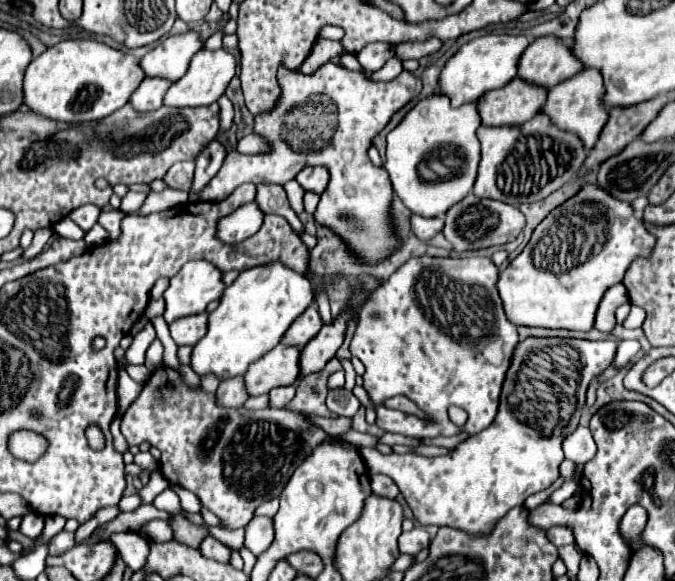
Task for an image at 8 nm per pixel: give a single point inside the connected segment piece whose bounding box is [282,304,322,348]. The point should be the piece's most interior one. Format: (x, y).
(308, 325)

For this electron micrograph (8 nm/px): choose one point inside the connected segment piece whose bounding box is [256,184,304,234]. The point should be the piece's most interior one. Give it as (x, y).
(272, 199)

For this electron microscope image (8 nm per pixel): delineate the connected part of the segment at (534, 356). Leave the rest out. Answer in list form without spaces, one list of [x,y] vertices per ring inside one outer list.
[[[528,338],[528,340],[520,342],[518,348],[516,348],[516,352],[514,352],[512,366],[510,366],[510,370],[508,370],[508,374],[506,374],[504,386],[502,386],[500,408],[498,408],[496,420],[494,420],[486,430],[482,430],[480,434],[474,434],[474,436],[470,436],[466,442],[458,444],[456,450],[454,450],[452,454],[448,454],[448,456],[436,456],[436,458],[428,458],[428,456],[412,454],[412,452],[408,452],[408,454],[388,454],[388,456],[384,456],[384,454],[380,454],[376,448],[362,448],[362,450],[360,450],[360,456],[364,458],[368,472],[370,472],[370,474],[388,474],[388,476],[396,482],[400,494],[404,496],[404,500],[408,502],[408,506],[412,508],[416,520],[418,520],[422,526],[430,526],[430,524],[432,524],[432,526],[450,526],[450,528],[462,530],[462,532],[466,532],[466,534],[482,534],[482,536],[488,536],[488,534],[494,530],[494,524],[498,524],[498,520],[500,520],[502,516],[506,516],[506,512],[508,512],[510,508],[522,506],[524,500],[526,500],[530,494],[536,494],[536,492],[540,492],[540,490],[546,490],[546,488],[560,476],[558,466],[560,466],[560,462],[564,460],[562,440],[564,440],[568,434],[572,434],[572,432],[576,430],[576,426],[578,426],[578,420],[580,420],[580,414],[582,414],[582,406],[584,406],[584,400],[586,400],[586,388],[588,388],[590,380],[592,380],[594,376],[598,376],[600,372],[604,372],[604,370],[614,362],[616,348],[618,348],[618,344],[616,344],[616,342],[610,342],[610,340],[598,340],[598,342],[582,340],[582,344],[578,344],[578,342],[572,340],[572,342],[566,342],[566,346],[570,346],[570,348],[574,348],[574,350],[578,352],[578,364],[560,362],[558,350],[562,350],[562,340],[556,340],[556,338]]]

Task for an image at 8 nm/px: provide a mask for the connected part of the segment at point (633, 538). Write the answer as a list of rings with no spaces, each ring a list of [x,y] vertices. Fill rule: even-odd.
[[[639,504],[628,508],[622,520],[620,520],[620,536],[630,544],[632,552],[638,552],[642,544],[642,532],[646,528],[647,512]]]

